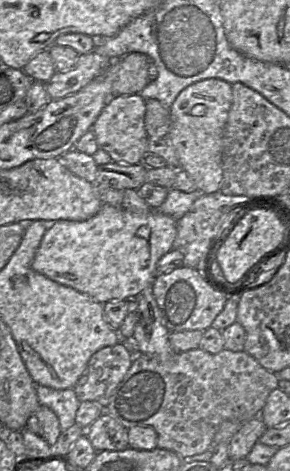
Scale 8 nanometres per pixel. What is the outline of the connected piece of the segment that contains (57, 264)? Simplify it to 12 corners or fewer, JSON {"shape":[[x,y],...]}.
{"shape":[[104,204],[45,232],[34,271],[93,300],[135,299],[177,220]]}

